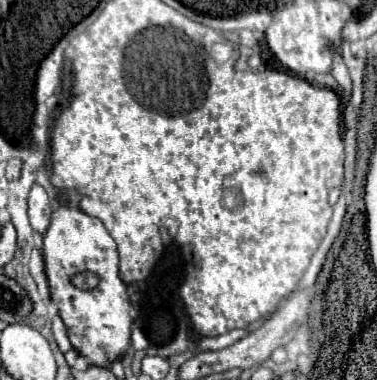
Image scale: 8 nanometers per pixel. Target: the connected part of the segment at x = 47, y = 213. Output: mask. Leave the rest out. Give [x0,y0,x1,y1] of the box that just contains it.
[29,184,51,236]

